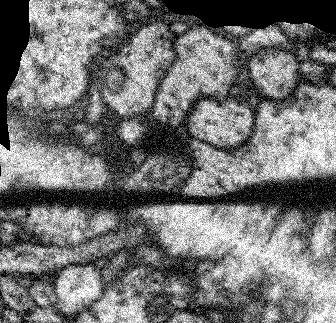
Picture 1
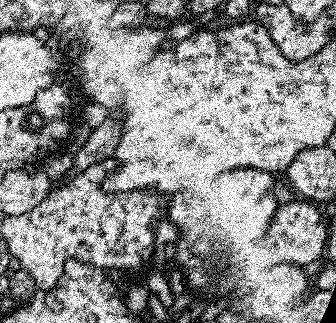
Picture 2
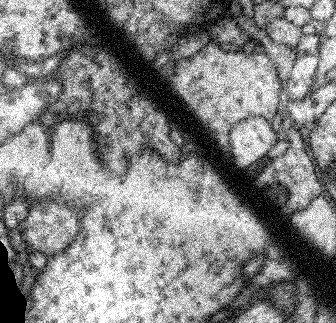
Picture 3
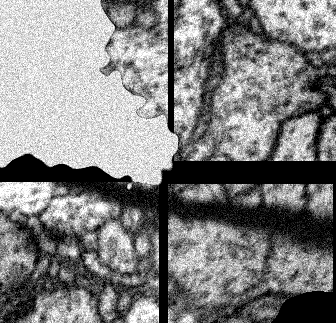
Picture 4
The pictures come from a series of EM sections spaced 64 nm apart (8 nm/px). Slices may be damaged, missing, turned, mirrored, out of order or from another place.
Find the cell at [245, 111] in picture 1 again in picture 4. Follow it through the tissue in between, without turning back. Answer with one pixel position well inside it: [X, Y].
[281, 193]

